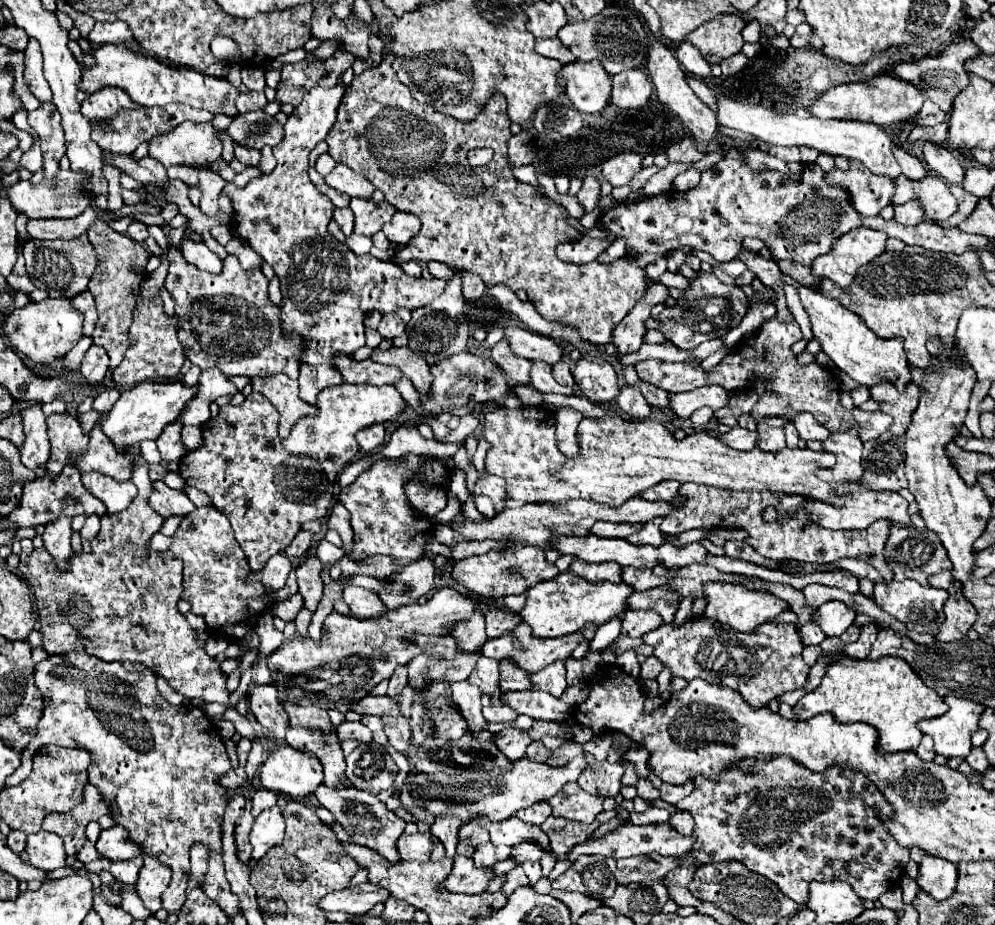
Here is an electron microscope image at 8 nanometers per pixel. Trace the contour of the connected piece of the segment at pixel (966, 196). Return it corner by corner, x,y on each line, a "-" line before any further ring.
949,186
949,190
951,190
951,194
957,198
957,212
951,216
951,218
947,218
947,222
939,222
939,220
933,220
935,224
939,224
939,226
957,226
959,222
963,222
973,210
975,210
975,206
977,206
977,202
979,202
979,198
975,198
973,194
969,194
969,192
965,192
961,186

